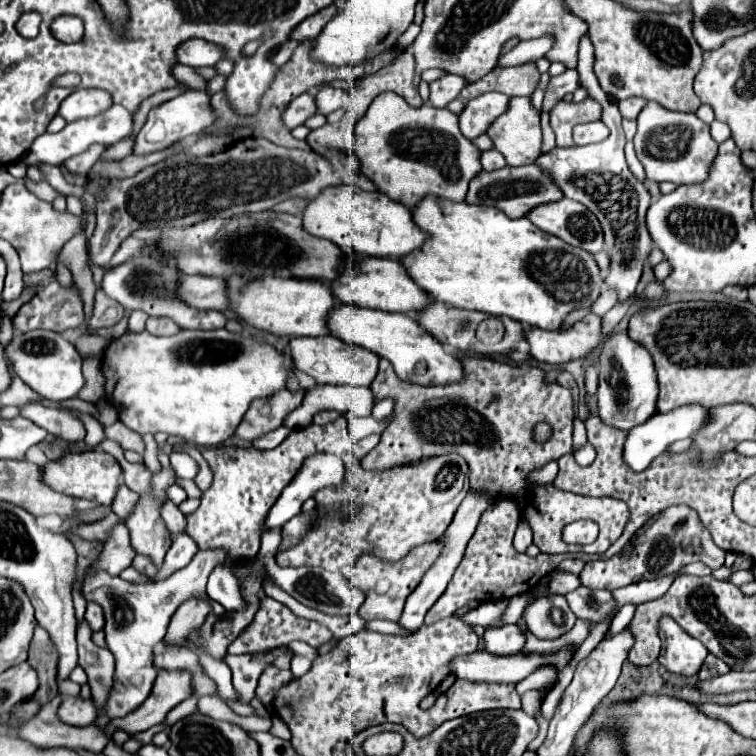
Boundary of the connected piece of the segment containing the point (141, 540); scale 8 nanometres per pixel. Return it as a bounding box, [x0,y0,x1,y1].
[127,467,177,565]

